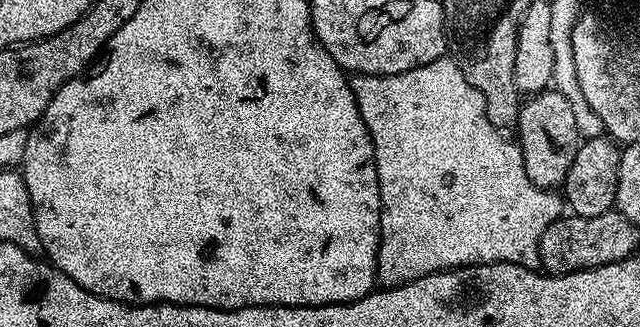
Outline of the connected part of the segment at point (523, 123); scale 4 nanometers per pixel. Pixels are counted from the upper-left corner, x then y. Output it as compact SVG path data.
M553 87L546 89L543 93L532 94L517 111L515 137L521 146L523 167L527 167L527 179L531 179L531 183L535 183L535 187L550 191L564 186L567 171L571 163L575 163L575 155L583 140L579 127L575 123L575 111L571 111L571 103L566 97Z

